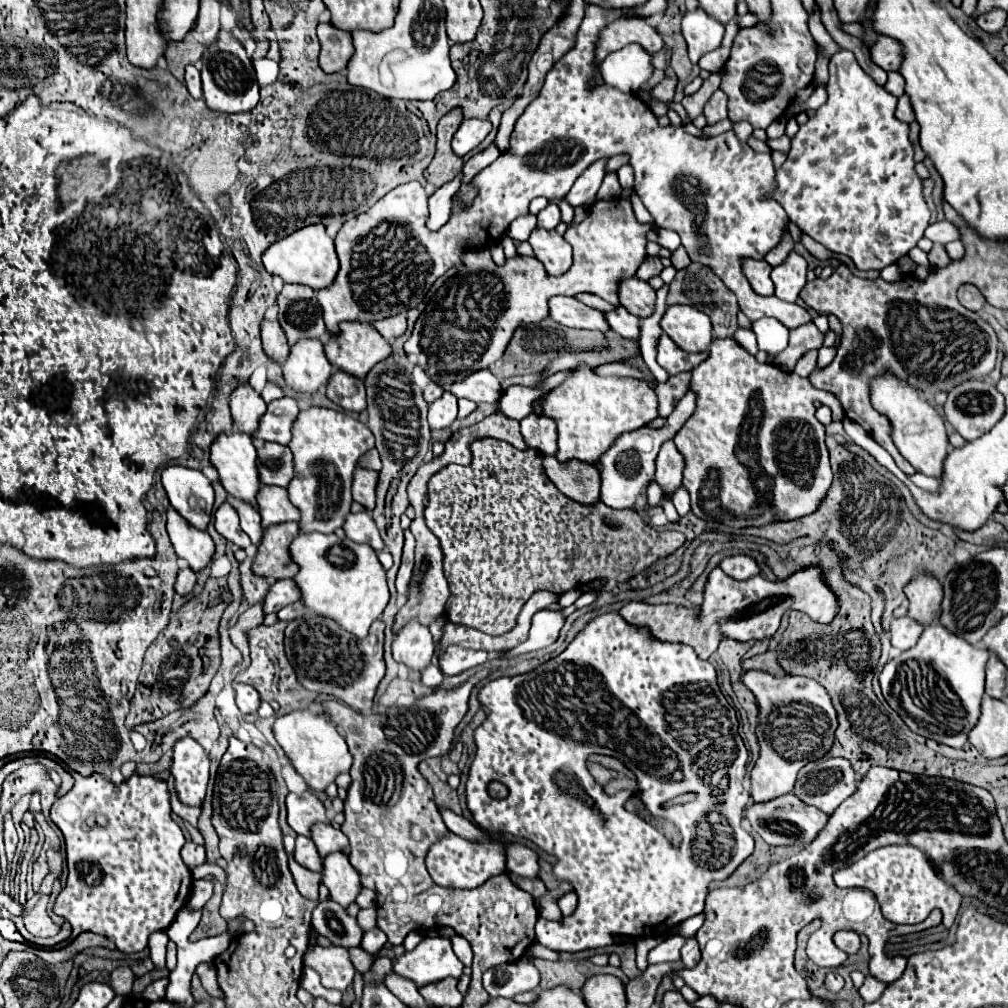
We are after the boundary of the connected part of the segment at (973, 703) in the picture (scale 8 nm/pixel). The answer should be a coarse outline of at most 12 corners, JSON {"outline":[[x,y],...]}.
{"outline":[[942,624],[880,672],[912,732],[962,748],[988,656]]}

